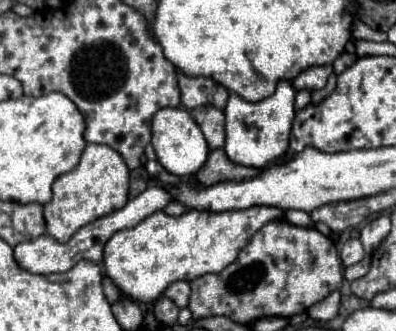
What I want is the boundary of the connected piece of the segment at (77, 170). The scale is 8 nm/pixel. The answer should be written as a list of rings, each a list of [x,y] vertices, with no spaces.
[[[87,144],[79,164],[53,182],[53,200],[43,206],[47,234],[67,242],[85,224],[121,210],[129,200],[129,168],[123,158],[105,144]]]

